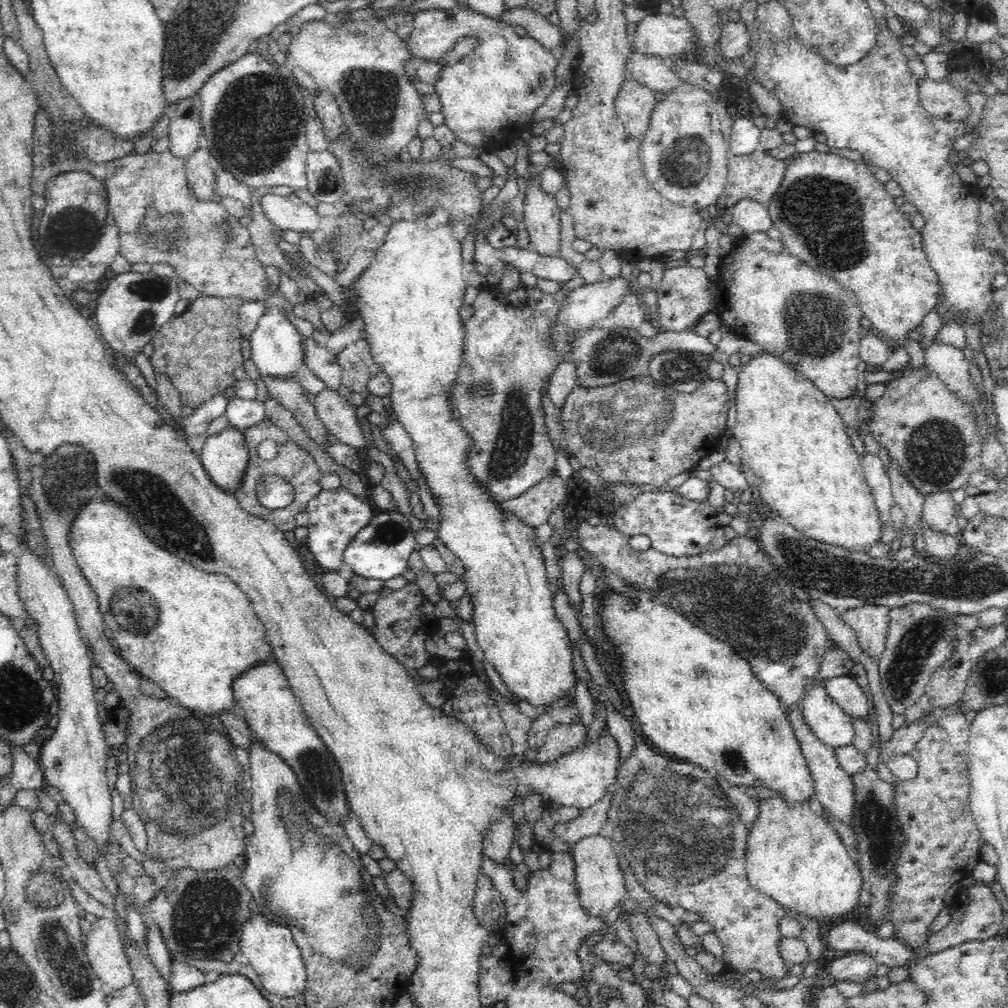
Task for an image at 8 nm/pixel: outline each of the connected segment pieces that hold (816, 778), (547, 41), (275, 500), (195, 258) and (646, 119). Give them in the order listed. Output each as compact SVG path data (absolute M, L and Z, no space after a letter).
M790 706L787 715L791 721L791 727L794 728L795 737L799 740L803 749L808 768L810 769L813 784L815 785L815 798L827 810L832 810L832 814L842 820L844 824L850 826L850 820L854 816L854 785L849 772L846 772L837 759L835 749L824 744L806 724L806 721L800 714L799 706Z
M528 7L507 9L496 20L512 27L522 26L522 28L526 29L529 38L551 51L554 51L554 48L564 42L562 31L558 26L554 26L549 22L548 18L537 15Z
M264 475L257 486L257 498L268 509L280 509L293 502L295 493L290 482L282 476Z
M149 150L141 154L133 154L124 156L123 159L112 160L106 164L106 178L105 184L109 194L109 210L112 211L112 216L116 226L119 230L119 253L125 257L125 259L130 264L136 264L139 262L148 262L148 264L158 264L158 263L168 263L175 268L176 278L178 280L185 280L192 284L196 290L200 291L201 295L212 295L217 297L228 297L236 296L241 299L252 298L252 299L264 299L268 303L268 310L277 311L280 313L283 312L292 312L295 304L286 300L281 291L276 292L276 294L265 294L265 272L263 270L263 265L261 265L260 260L256 257L256 252L254 251L254 244L250 239L250 233L248 229L238 222L239 218L229 215L226 212L226 209L219 202L219 199L210 199L204 202L197 202L191 198L187 186L185 186L185 181L187 178L185 172L185 164L187 163L186 159L180 156L174 156L170 151L156 153L152 150Z
M630 78L620 84L613 106L626 132L638 140L644 138L644 132L650 124L650 116L656 106L654 91L648 86Z

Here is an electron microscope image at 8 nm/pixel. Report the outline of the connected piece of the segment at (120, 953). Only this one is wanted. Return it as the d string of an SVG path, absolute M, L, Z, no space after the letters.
M110 916L91 924L84 943L91 967L108 990L120 990L132 984L134 971L117 924Z

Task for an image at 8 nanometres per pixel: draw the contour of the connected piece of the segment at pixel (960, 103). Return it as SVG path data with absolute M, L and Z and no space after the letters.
M920 79L919 99L932 117L942 120L964 122L972 112L967 98L948 80Z

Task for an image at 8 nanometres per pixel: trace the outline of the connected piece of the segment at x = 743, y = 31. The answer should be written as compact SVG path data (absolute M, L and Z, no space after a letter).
M726 20L719 39L719 54L723 61L740 61L747 52L750 43L750 27L740 20L739 22Z

